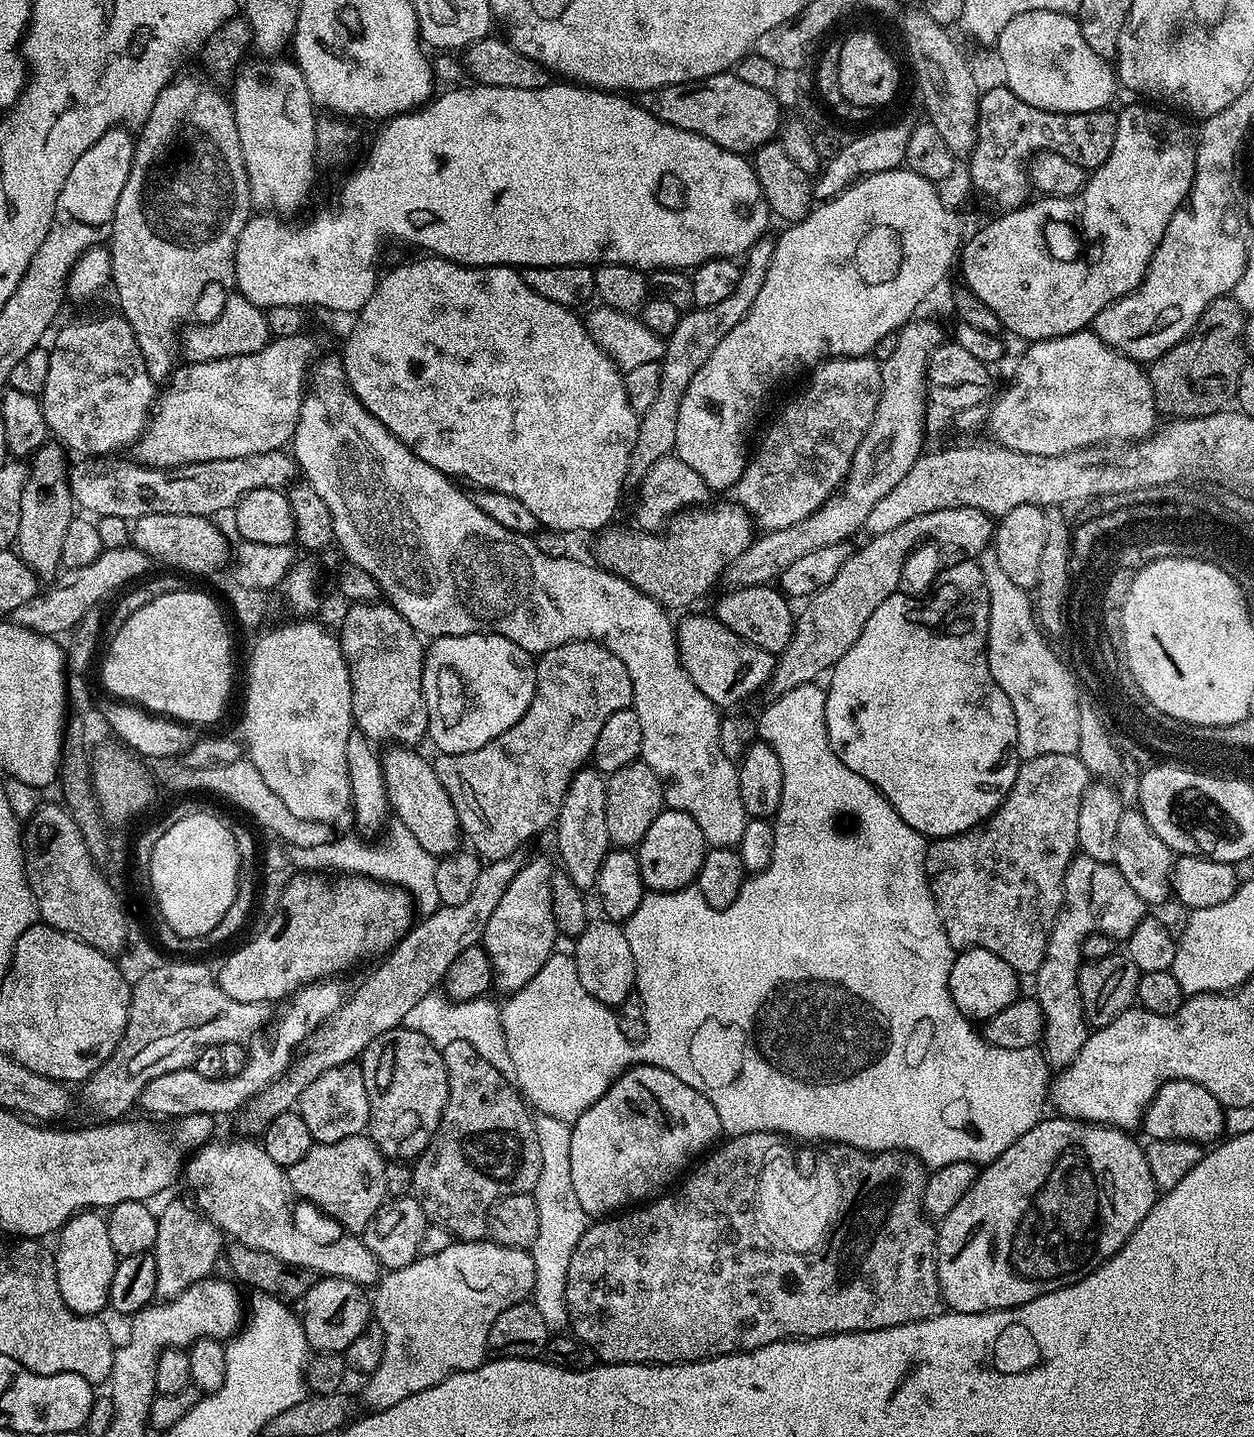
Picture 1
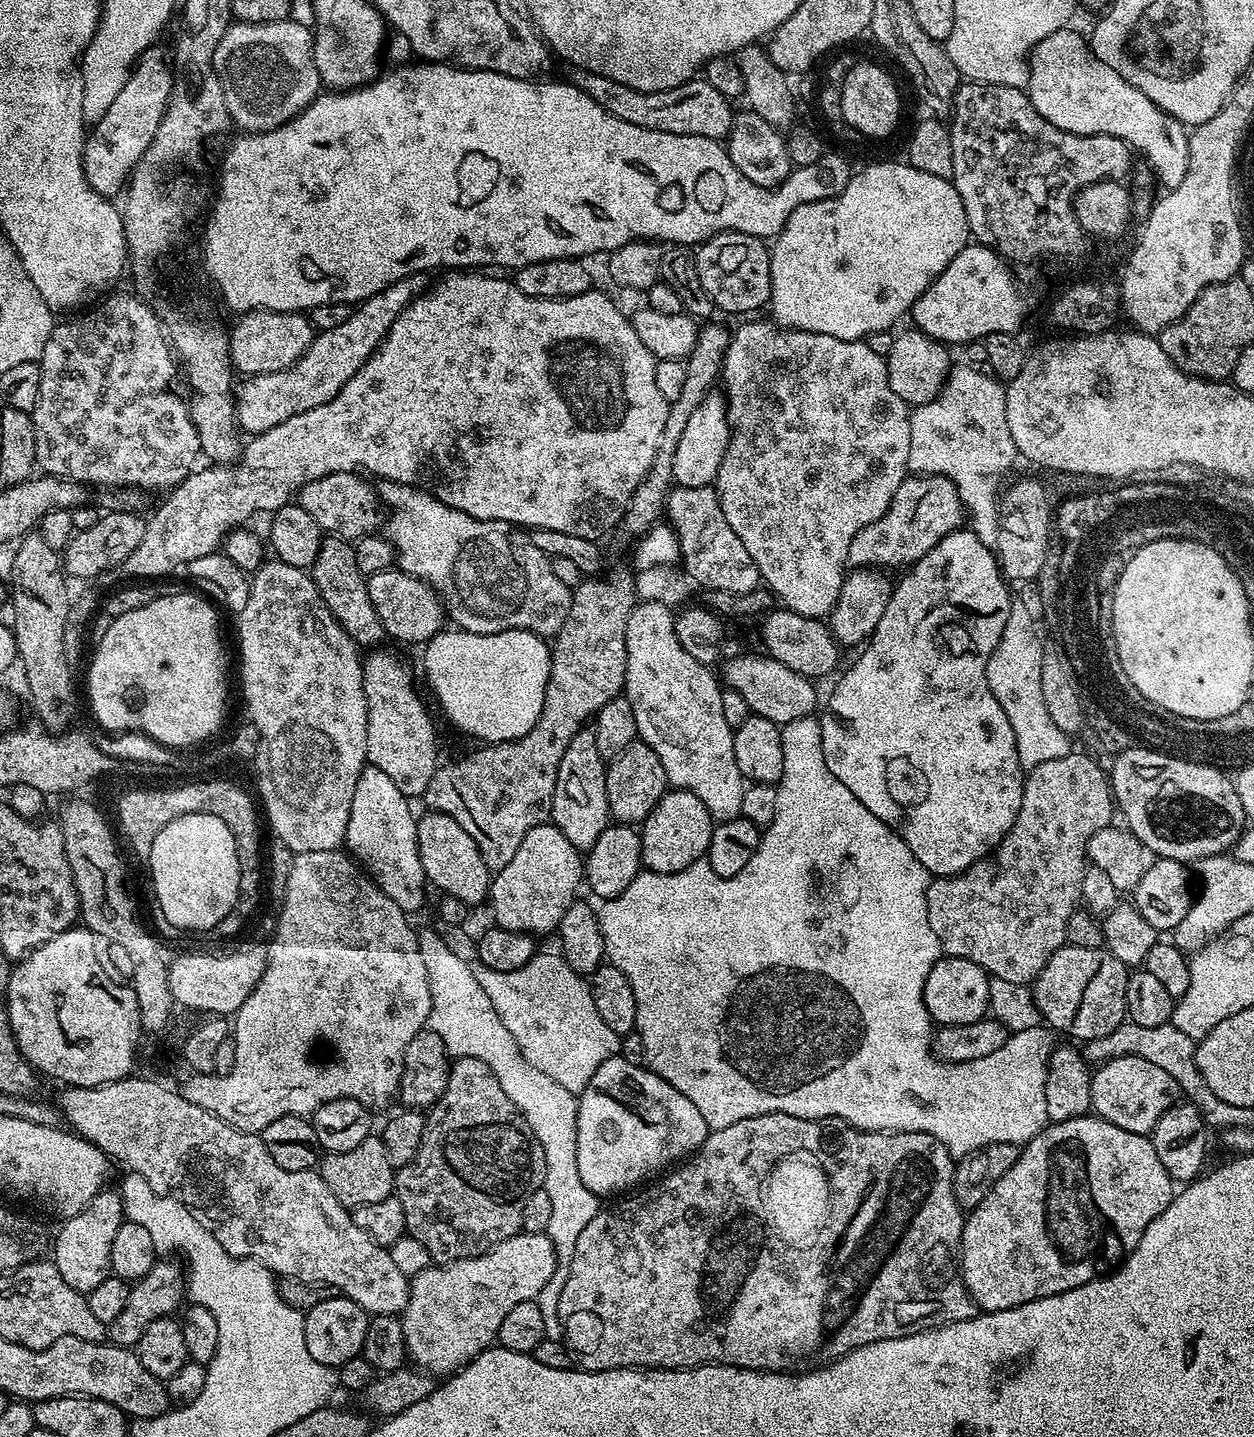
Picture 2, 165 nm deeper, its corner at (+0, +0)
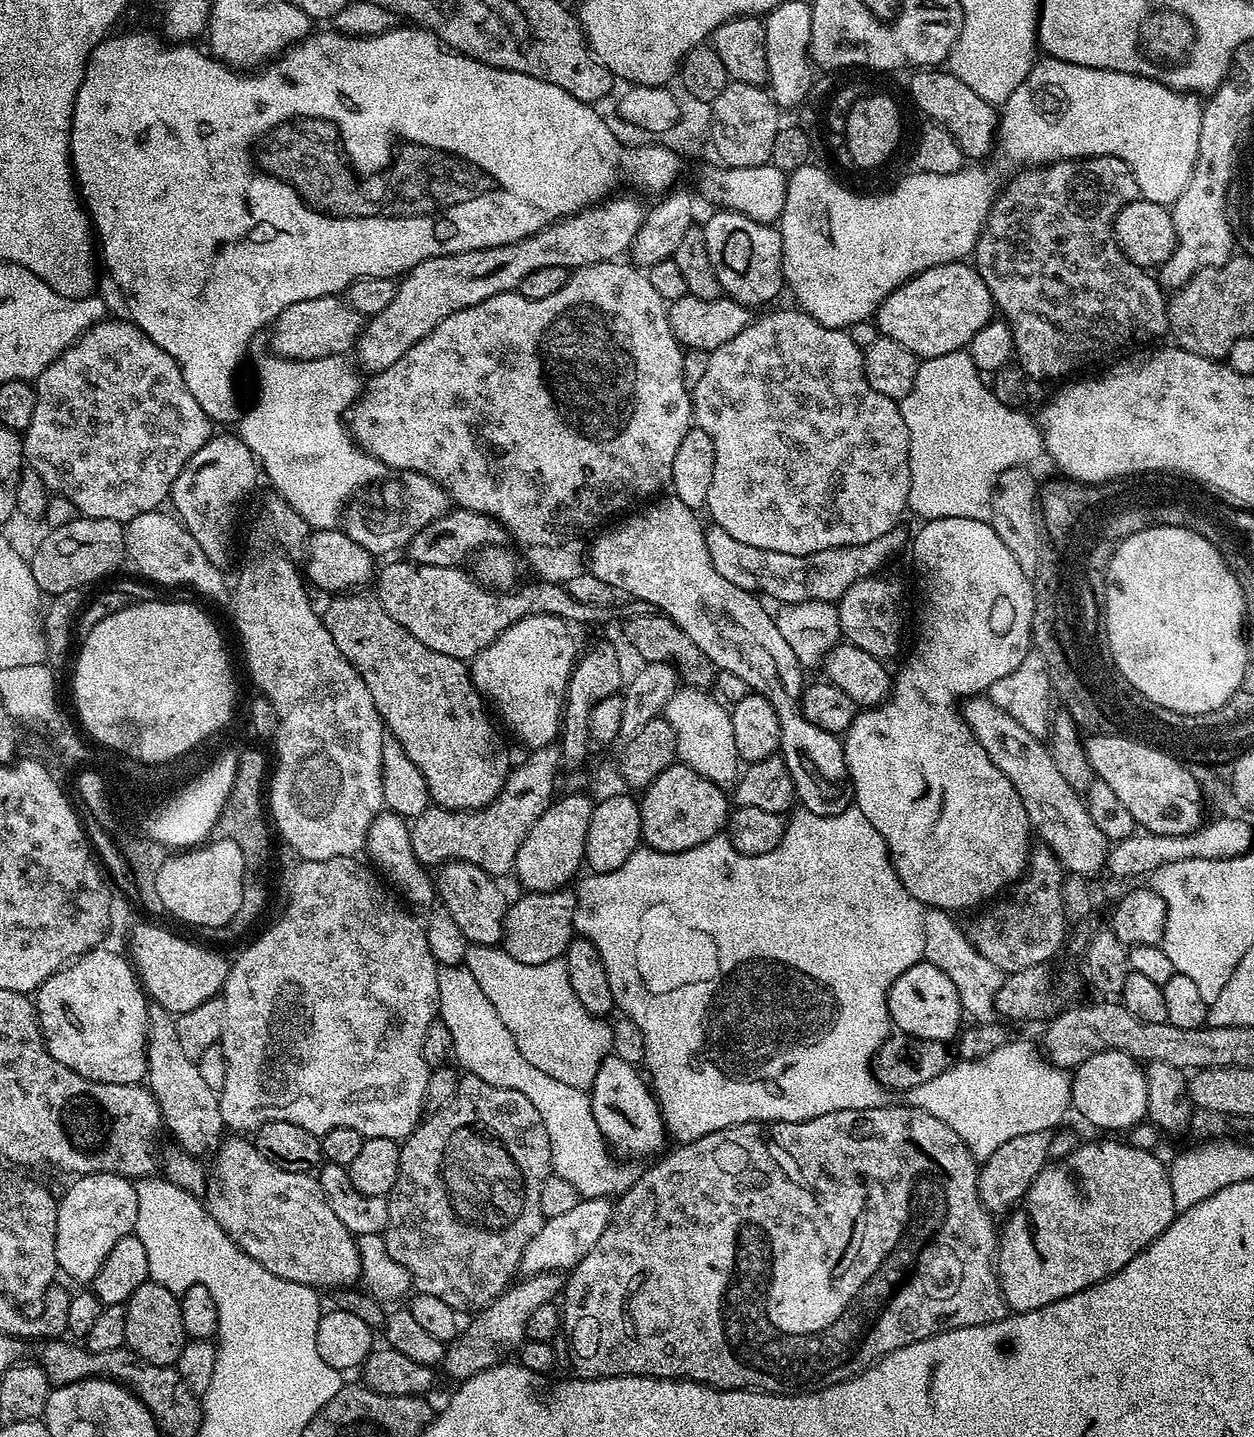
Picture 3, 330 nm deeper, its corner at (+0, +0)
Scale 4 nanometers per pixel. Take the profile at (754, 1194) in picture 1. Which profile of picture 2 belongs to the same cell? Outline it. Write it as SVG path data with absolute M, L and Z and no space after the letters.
M775 1112L742 1118L742 1122L734 1122L734 1126L709 1131L699 1152L664 1174L669 1176L661 1175L661 1180L657 1184L649 1183L645 1192L637 1191L617 1199L613 1208L601 1207L582 1230L574 1246L573 1261L558 1302L558 1314L564 1327L563 1339L585 1372L725 1364L755 1372L799 1374L823 1368L862 1346L870 1346L870 1342L902 1338L928 1328L968 1320L977 1315L978 1309L964 1288L958 1267L966 1212L954 1198L955 1169L954 1157L942 1142L938 1142L938 1138L930 1134L864 1132L833 1116L807 1120Z

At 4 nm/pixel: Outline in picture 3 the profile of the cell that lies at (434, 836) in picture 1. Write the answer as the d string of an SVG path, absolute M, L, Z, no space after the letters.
M465 860L447 861L437 872L440 873L435 873L434 883L439 903L450 910L469 945L499 945L504 939L504 916L508 912L509 901L504 900L504 892L496 885L499 883L494 877Z

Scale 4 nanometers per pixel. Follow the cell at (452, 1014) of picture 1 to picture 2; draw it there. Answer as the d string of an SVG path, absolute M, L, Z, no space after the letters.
M432 926L420 928L417 931L418 948L421 951L422 962L426 965L426 974L430 981L431 1008L428 1015L427 1027L440 1038L449 1057L460 1059L462 1057L476 1057L479 1061L490 1066L491 1072L498 1079L499 1086L505 1091L510 1102L515 1105L521 1119L525 1120L531 1128L531 1132L538 1138L539 1145L543 1148L546 1158L546 1174L544 1175L544 1189L547 1196L552 1196L552 1192L584 1192L586 1186L580 1188L582 1178L578 1175L577 1164L577 1106L579 1101L575 1093L566 1090L564 1086L552 1080L539 1068L526 1060L522 1054L516 1040L511 1038L506 1026L500 1020L500 1016L490 1004L490 998L480 987L480 983L474 977L472 964L464 958L456 955L454 950L450 950L448 944L436 934Z

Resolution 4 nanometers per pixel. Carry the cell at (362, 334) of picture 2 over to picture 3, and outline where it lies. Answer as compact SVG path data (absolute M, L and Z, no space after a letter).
M615 196L557 220L555 224L513 244L435 256L418 262L418 266L405 272L397 283L390 306L367 321L360 339L356 341L355 363L368 374L394 366L394 362L398 362L398 358L402 358L414 342L426 338L426 334L430 334L442 318L450 318L450 314L458 314L458 310L478 306L478 302L486 302L486 298L494 298L494 294L517 291L522 278L526 278L526 274L534 274L534 270L543 270L546 266L575 270L623 257L620 255L631 249L634 234L638 234L642 226L646 208L632 196Z

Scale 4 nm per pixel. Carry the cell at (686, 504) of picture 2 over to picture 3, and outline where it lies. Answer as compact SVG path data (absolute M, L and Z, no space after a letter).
M712 524L705 531L706 550L710 550L710 562L722 578L742 586L742 590L763 594L769 601L781 600L781 605L805 604L817 600L823 604L839 602L842 594L867 576L875 576L880 568L904 544L903 527L897 526L892 531L882 534L865 544L847 544L826 550L807 551L803 554L775 552L759 548L746 542L738 542L722 530L722 526Z

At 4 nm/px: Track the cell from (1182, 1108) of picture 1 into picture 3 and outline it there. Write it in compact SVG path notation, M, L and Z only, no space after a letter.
M1111 1048L1105 1052L1094 1054L1094 1058L1086 1058L1071 1073L1072 1078L1072 1108L1088 1124L1096 1128L1105 1128L1105 1133L1120 1134L1120 1131L1131 1130L1141 1123L1148 1115L1146 1102L1146 1086L1148 1079L1144 1073L1145 1065L1135 1060L1130 1054L1122 1054Z

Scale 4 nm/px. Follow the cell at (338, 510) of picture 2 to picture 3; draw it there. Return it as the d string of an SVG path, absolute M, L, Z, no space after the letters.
M405 472L400 480L385 479L379 485L381 488L376 496L376 505L353 503L342 517L342 531L354 538L354 542L358 542L358 546L362 546L362 550L366 550L374 558L391 557L396 554L391 552L396 552L399 548L400 551L407 549L414 534L418 534L422 526L430 526L430 522L450 511L446 490L426 478L426 474Z

